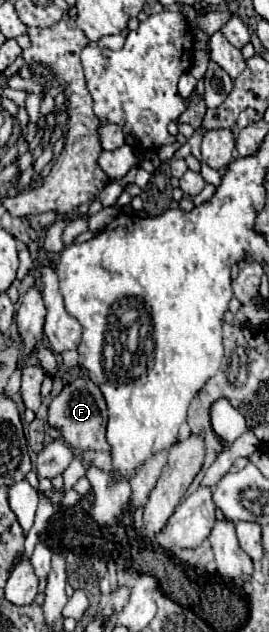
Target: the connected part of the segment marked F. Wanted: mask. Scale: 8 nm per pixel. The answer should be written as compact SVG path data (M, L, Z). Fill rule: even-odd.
M78 377L64 385L60 395L56 395L48 405L48 425L54 427L60 437L72 449L94 449L94 451L110 451L106 443L106 401L102 391L88 377Z

